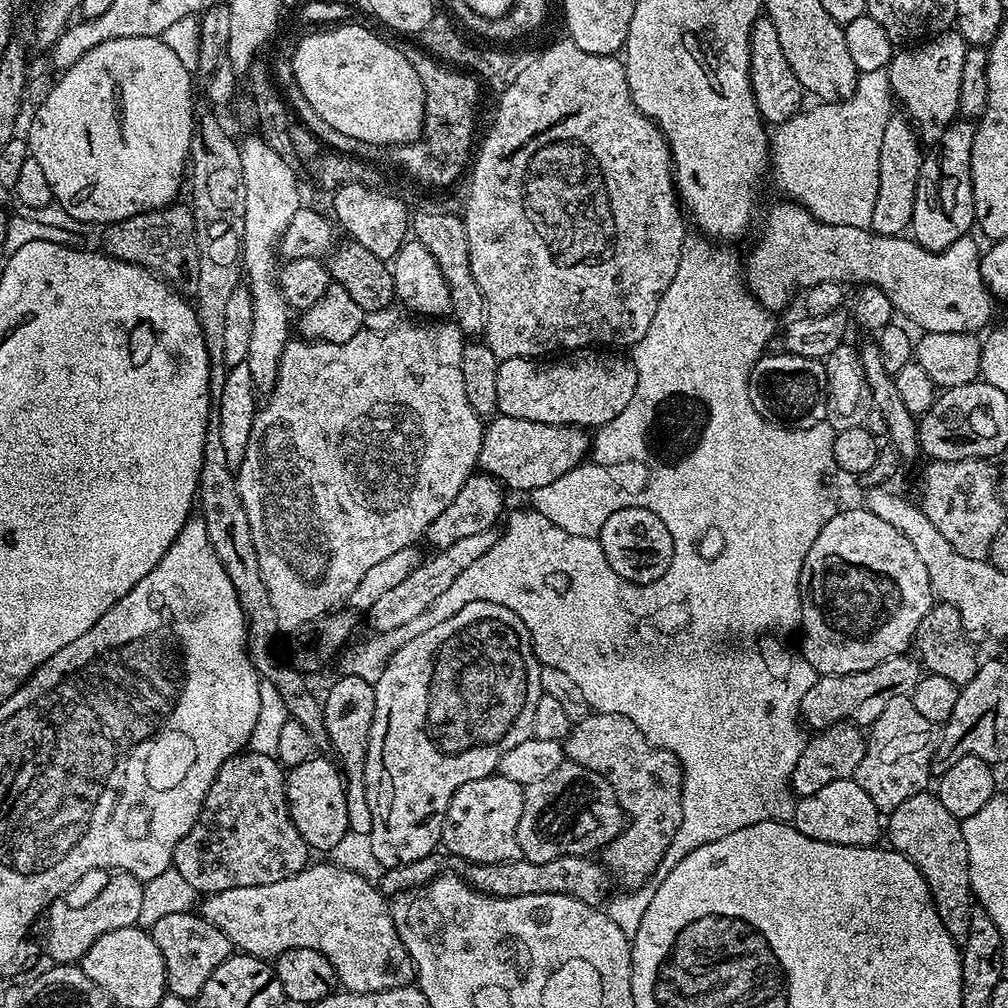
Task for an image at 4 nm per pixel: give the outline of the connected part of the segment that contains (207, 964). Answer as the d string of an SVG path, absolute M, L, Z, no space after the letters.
M192 910L163 915L150 931L166 966L167 991L189 1002L195 1001L202 986L206 986L206 978L210 978L210 974L214 974L214 970L218 970L218 966L222 966L222 962L226 962L234 952L230 938L226 938L218 926Z

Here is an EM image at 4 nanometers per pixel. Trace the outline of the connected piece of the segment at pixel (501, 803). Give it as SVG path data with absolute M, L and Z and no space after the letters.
M498 774L466 782L466 786L458 786L444 815L444 829L440 835L440 844L445 848L443 851L453 852L453 857L466 860L470 864L493 864L521 859L518 846L518 818L522 818L524 790L525 785L510 782L510 778L502 778Z

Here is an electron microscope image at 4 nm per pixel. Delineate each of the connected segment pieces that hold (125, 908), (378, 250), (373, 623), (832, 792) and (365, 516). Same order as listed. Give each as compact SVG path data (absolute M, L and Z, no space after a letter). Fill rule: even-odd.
M122 871L109 876L112 877L85 904L57 902L47 909L49 961L75 964L84 957L86 950L90 950L90 946L94 946L94 942L98 942L98 938L102 938L102 934L110 934L110 930L137 927L145 881Z
M343 184L335 189L332 208L336 211L334 220L349 232L357 244L366 246L370 254L388 262L396 257L399 250L410 236L410 211L396 196L388 192L379 192L376 186L367 184ZM340 223L340 224L339 224Z
M492 530L482 534L473 534L454 542L454 546L439 549L432 554L436 556L430 557L429 560L428 557L421 559L418 570L414 570L403 582L398 582L398 586L393 586L387 594L382 594L382 598L378 598L374 606L370 606L366 620L368 620L371 631L375 633L394 630L394 626L403 626L417 614L422 614L422 610L426 610L426 606L430 606L430 602L434 602L438 594L443 594L454 582L454 578L458 578L458 574L466 570L466 566L478 562L478 558L482 558L482 554L486 554L486 550L490 550L490 546L496 544L496 537L497 533Z
M855 778L850 780L839 780L830 782L830 786L822 786L809 796L801 796L797 799L796 809L792 811L791 823L799 832L806 834L806 838L814 838L818 842L830 842L838 846L858 846L859 848L871 848L877 843L876 840L882 836L882 813L880 809L870 802L870 794L858 786Z
M402 322L397 328L390 330L384 336L362 330L357 336L350 338L350 342L342 342L341 344L326 344L318 340L292 338L289 339L286 350L282 350L282 362L278 366L276 384L271 392L267 393L265 400L268 401L265 404L263 401L259 405L256 417L254 418L254 430L250 430L250 442L246 442L246 458L242 458L240 467L235 473L237 490L241 494L242 506L246 508L250 530L253 534L254 548L258 556L258 570L261 571L262 582L266 584L266 588L269 591L271 605L274 606L277 626L281 633L290 633L298 626L313 623L319 616L325 616L327 612L339 609L347 601L350 590L354 590L354 586L358 586L360 579L365 576L366 570L370 570L376 563L382 562L385 558L390 558L390 554L394 554L397 550L402 550L406 546L416 544L419 541L419 536L421 539L427 533L430 522L434 522L434 518L438 518L438 514L442 514L442 510L446 510L446 506L450 506L450 502L454 502L454 498L457 496L458 490L462 490L466 478L477 471L485 425L482 423L480 415L470 406L470 401L466 399L466 386L462 386L462 350L466 343L466 337L454 322L447 322L448 324L440 324L444 322L418 323L422 324Z

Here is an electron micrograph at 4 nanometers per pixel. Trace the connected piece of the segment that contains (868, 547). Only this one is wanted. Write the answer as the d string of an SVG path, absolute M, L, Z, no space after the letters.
M857 506L857 508L848 508L845 512L843 509L837 511L836 516L830 518L830 522L826 522L826 526L822 526L822 530L818 534L818 538L814 538L814 546L810 546L810 554L806 554L806 562L802 566L798 647L804 654L804 660L810 662L812 669L822 676L845 676L862 670L870 670L870 666L878 666L878 662L886 662L886 658L903 656L913 647L918 626L922 622L922 618L931 610L933 603L934 593L930 586L930 574L926 574L926 566L923 564L922 558L918 558L914 546L910 546L910 542L906 542L906 538L902 534L898 534L898 530L894 530L894 526L890 526L890 522L882 522L882 518L878 518L867 508Z

